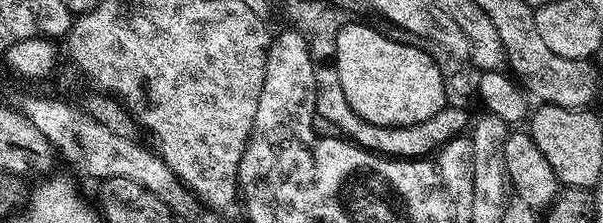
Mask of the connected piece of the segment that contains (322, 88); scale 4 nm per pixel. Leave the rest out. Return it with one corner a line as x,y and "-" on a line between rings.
318,63
316,65
313,90
315,93
316,115
320,119
322,116
333,127
330,129
336,130
349,143
355,144
359,148
364,148
367,152
386,158
419,160
432,157
440,152
446,144
458,139
464,133
461,132
464,128
466,131
467,125
471,120
471,116
468,116
470,114
468,111
462,108
446,106
443,110
439,110
439,114
426,118
424,122
415,122
411,126
403,126
402,128
375,126
363,118
359,118
359,114
355,114
355,110
351,110
351,102
347,102
347,94
343,94
343,86
339,86
339,74
332,63

